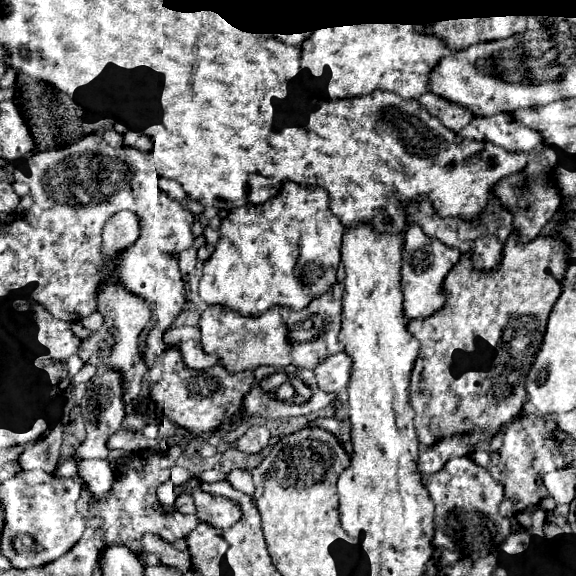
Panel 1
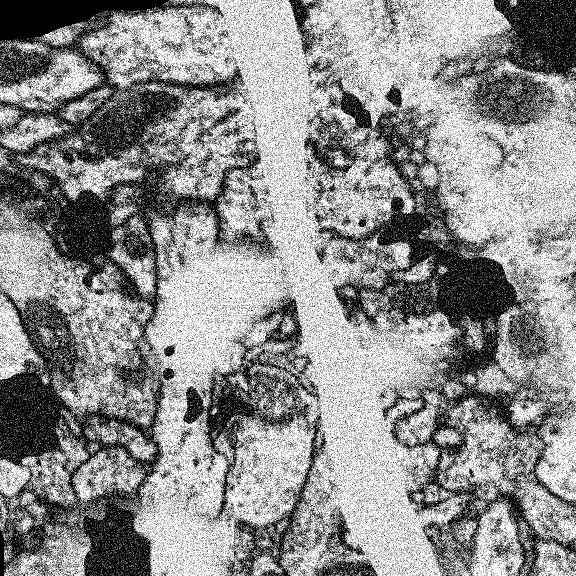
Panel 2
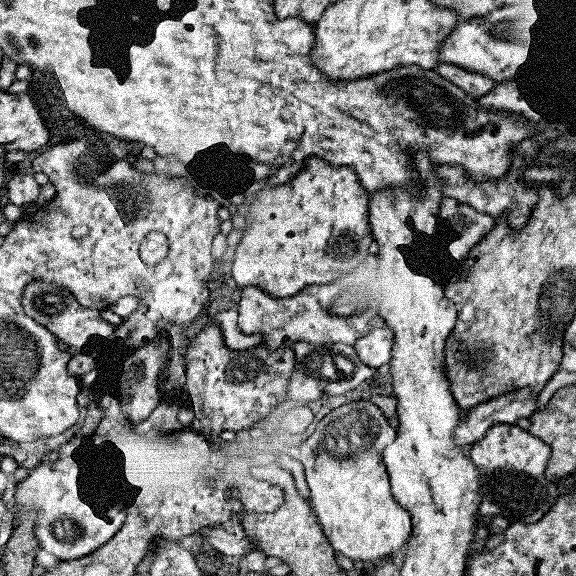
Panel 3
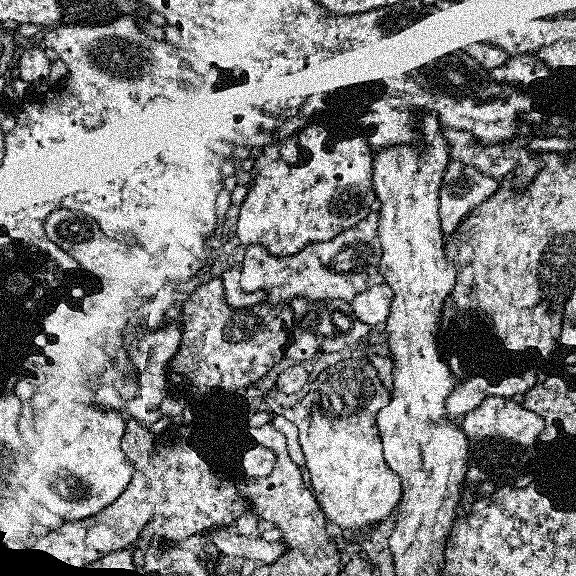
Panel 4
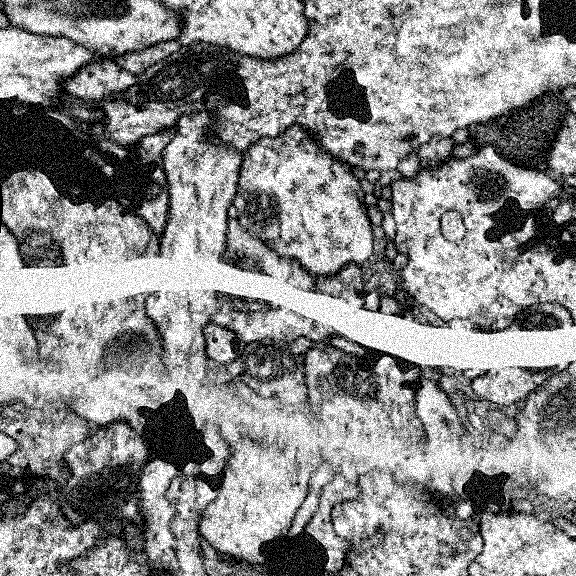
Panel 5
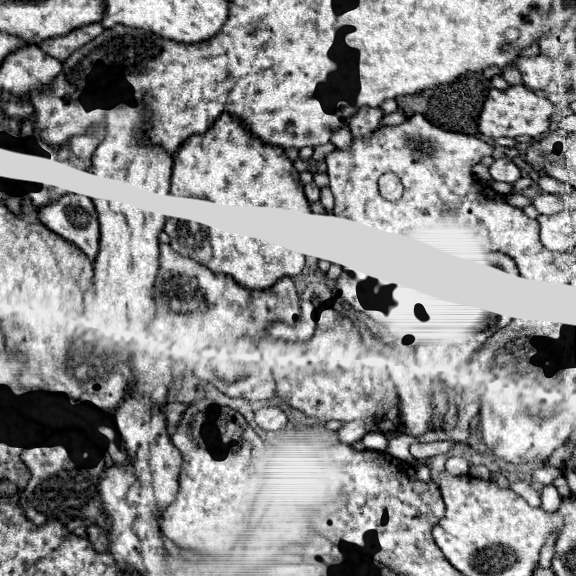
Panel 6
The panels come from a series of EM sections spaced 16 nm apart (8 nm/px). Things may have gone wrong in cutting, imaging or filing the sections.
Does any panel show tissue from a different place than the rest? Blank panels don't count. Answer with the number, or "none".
none

